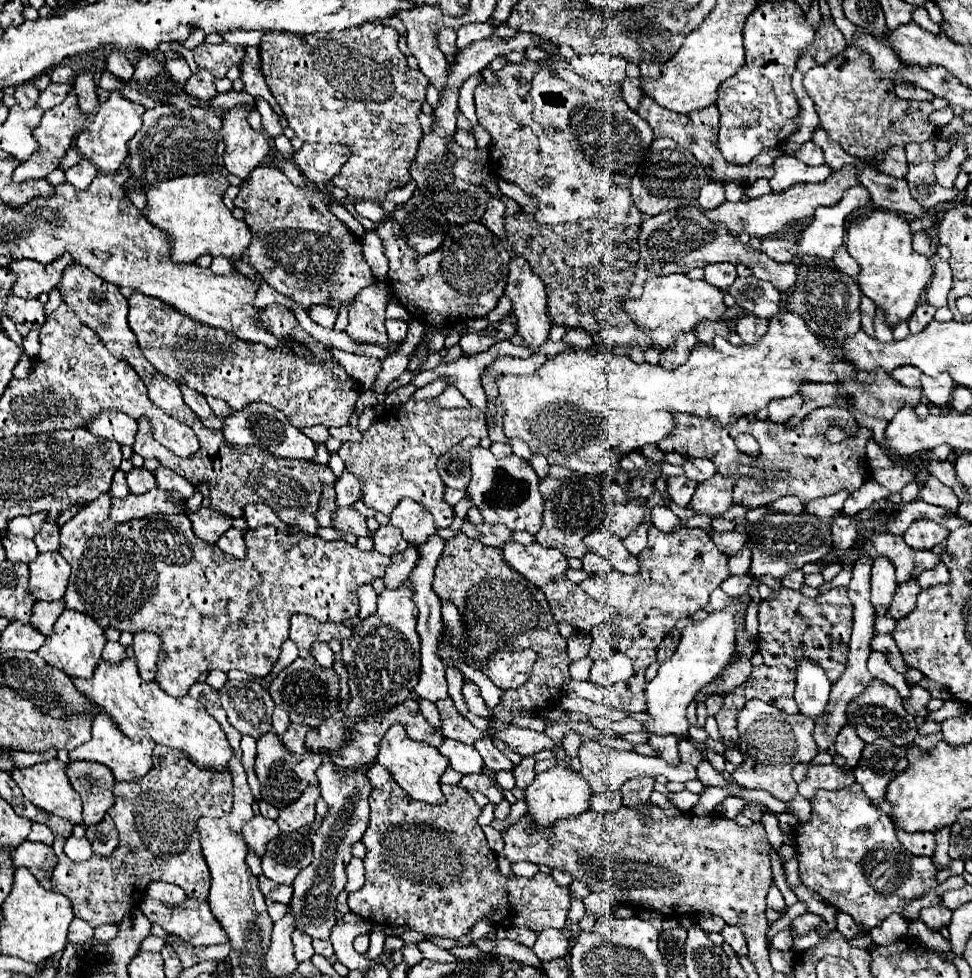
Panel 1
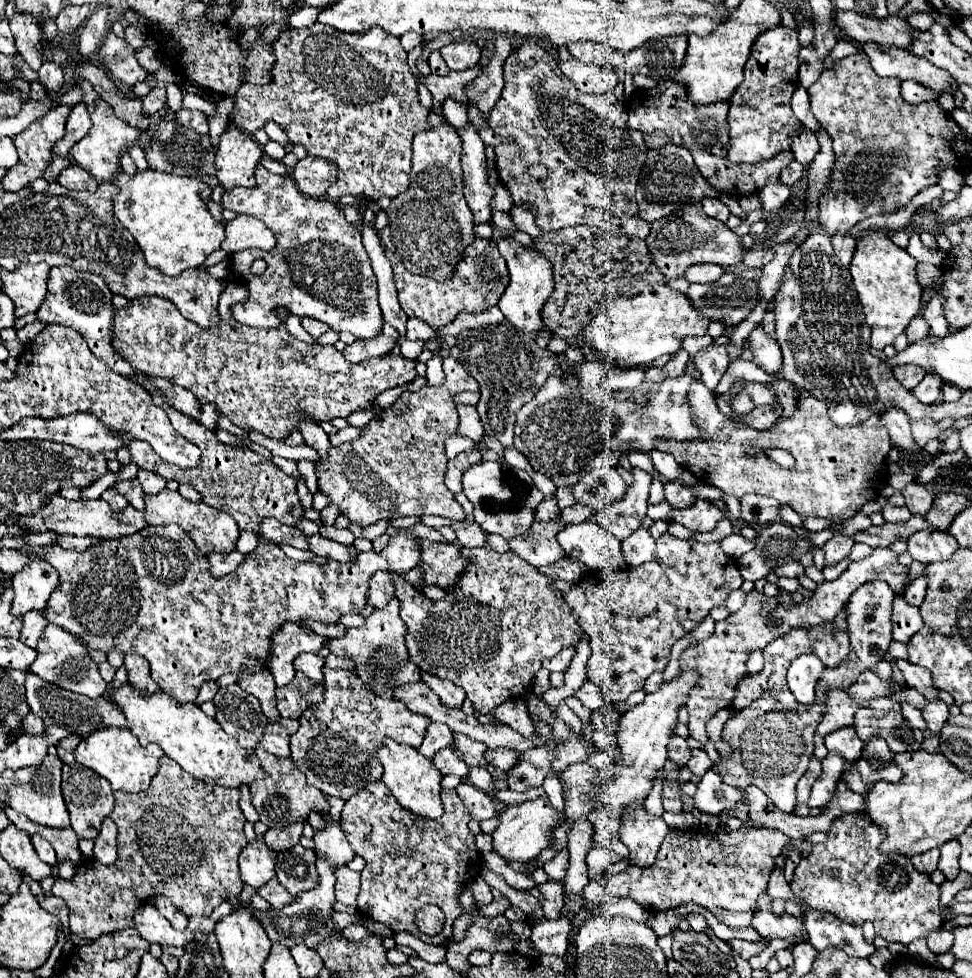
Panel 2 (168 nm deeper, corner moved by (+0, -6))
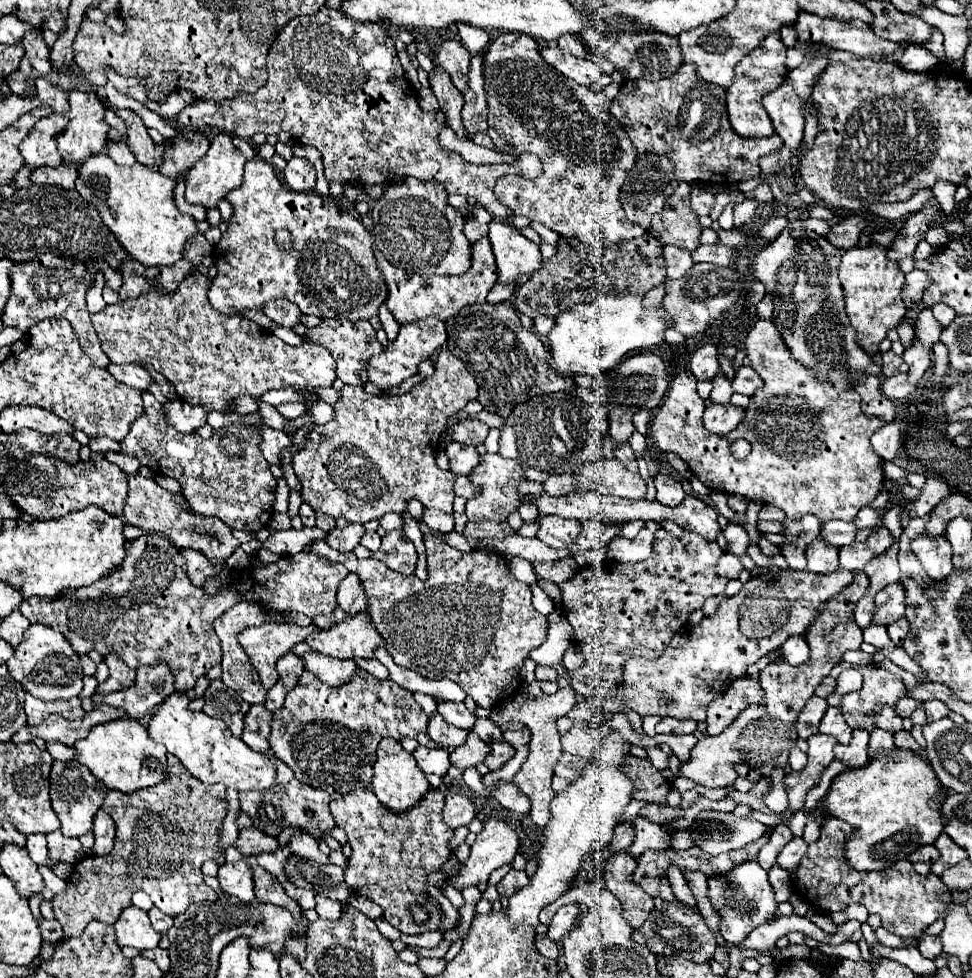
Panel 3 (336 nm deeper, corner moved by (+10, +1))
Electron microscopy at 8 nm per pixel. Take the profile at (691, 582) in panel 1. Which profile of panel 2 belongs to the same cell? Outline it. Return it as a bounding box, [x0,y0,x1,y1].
[564,532,742,698]

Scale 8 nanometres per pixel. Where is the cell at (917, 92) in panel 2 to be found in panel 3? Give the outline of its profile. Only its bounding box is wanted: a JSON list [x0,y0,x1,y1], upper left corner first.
[900,45,938,73]

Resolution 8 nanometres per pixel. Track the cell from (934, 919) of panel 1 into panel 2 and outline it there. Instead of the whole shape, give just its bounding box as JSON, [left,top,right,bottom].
[928,928,952,954]

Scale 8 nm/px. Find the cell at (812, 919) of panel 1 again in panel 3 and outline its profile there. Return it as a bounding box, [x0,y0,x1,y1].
[708,861,776,945]

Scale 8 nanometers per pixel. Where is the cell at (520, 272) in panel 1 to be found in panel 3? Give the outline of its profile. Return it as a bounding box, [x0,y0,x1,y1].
[488,221,542,283]

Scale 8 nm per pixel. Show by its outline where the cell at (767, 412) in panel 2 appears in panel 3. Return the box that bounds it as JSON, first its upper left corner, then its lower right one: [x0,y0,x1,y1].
[704,403,746,435]

